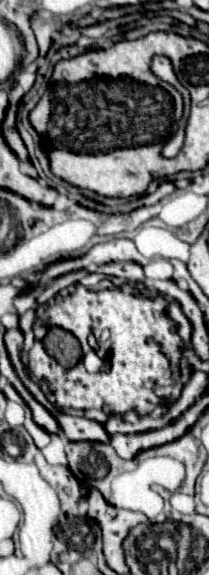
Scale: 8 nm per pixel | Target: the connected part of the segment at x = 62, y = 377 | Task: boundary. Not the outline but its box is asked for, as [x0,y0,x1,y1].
[28,274,186,413]

